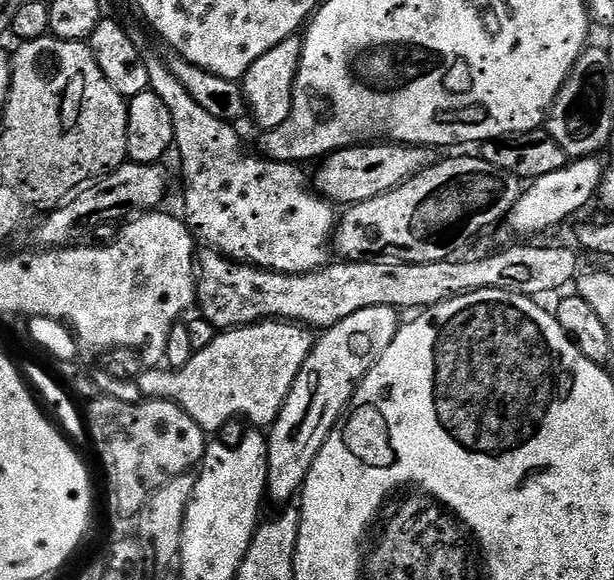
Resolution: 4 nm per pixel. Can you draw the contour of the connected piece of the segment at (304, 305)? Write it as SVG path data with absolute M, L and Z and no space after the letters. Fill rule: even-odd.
M572 246L570 247L509 247L506 251L497 251L494 255L483 256L482 259L450 257L443 261L431 261L430 263L333 261L320 267L318 271L302 275L284 275L278 271L253 267L249 263L239 263L235 259L228 259L226 255L221 255L212 249L205 249L202 250L202 255L201 252L199 255L195 307L196 310L201 310L198 311L200 318L211 321L211 325L218 329L248 327L250 323L262 321L288 321L300 323L302 327L310 329L324 329L343 321L343 317L351 317L351 313L359 313L359 309L371 309L372 307L424 309L479 289L503 289L507 293L542 297L541 295L549 295L552 291L567 286L569 282L570 286L578 278L578 252Z

